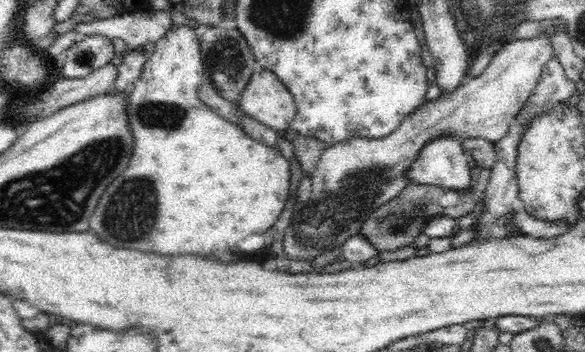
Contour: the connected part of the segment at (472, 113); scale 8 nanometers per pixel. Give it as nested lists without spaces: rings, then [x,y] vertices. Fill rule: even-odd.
[[[548,29],[532,39],[509,40],[493,55],[481,75],[474,78],[468,77],[453,92],[441,94],[438,98],[415,108],[391,134],[383,138],[349,138],[349,140],[327,146],[311,177],[311,195],[294,211],[290,225],[282,238],[286,256],[293,260],[311,261],[327,250],[338,252],[347,239],[359,233],[363,222],[376,208],[399,196],[405,186],[409,186],[404,174],[419,154],[421,147],[431,139],[451,135],[461,140],[466,138],[484,138],[491,142],[501,140],[507,134],[511,122],[533,94],[545,64],[554,54],[551,47],[553,34],[557,34],[557,31]]]

